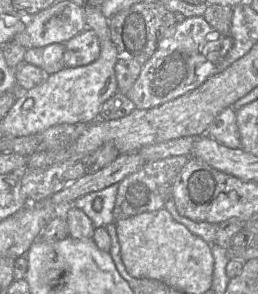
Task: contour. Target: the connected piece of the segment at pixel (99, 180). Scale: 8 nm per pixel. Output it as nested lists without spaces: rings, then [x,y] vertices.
[[[138,152],[124,153],[97,172],[85,174],[50,196],[54,204],[54,217],[65,217],[67,211],[72,208],[72,202],[78,198],[118,184],[145,164],[145,160]]]

